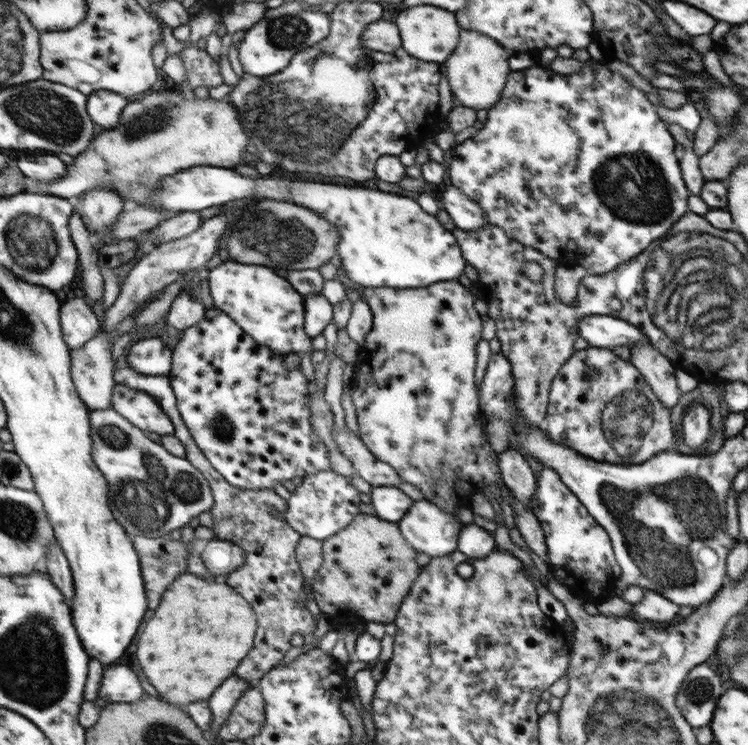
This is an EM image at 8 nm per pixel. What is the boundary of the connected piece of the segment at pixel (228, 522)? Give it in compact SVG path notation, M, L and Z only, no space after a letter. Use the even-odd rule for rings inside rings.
M120 357L114 369L115 380L119 384L130 386L132 389L148 392L161 401L161 407L170 417L174 426L172 433L185 449L187 462L192 463L206 477L213 495L213 505L208 511L212 516L212 525L209 528L214 532L215 539L234 542L244 550L244 563L233 572L221 579L227 586L233 587L255 611L257 618L257 634L253 648L246 654L239 664L236 675L254 685L266 672L269 672L283 658L291 645L291 634L299 633L301 636L313 632L315 622L307 608L303 606L303 592L301 592L301 573L294 550L297 548L301 536L285 522L277 512L286 510L285 499L275 494L274 490L241 490L231 486L210 465L210 461L198 449L191 436L189 428L180 418L176 407L176 400L166 375L147 376L135 370L127 358ZM301 594L301 602L299 602Z

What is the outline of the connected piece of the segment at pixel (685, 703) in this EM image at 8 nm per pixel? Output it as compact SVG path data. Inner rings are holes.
M702 663L691 669L689 676L681 683L677 706L683 719L691 722L690 726L700 728L711 720L715 700L723 694L719 678L725 676L715 674L711 667Z

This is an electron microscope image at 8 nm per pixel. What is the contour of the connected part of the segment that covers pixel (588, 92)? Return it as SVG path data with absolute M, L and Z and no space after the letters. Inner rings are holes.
M589 58L578 72L567 75L539 66L510 71L506 88L502 90L498 101L487 109L483 127L459 138L452 146L453 155L447 167L447 174L449 174L450 184L470 198L485 213L485 219L489 225L497 226L519 244L537 250L558 264L581 266L590 275L603 275L623 262L637 257L653 240L663 236L671 228L671 224L677 222L687 212L685 200L689 192L685 190L681 180L679 164L673 154L673 144L675 142L671 140L671 135L665 130L663 122L655 114L654 106L647 101L646 95L630 85L619 73L609 71L604 61L598 62Z

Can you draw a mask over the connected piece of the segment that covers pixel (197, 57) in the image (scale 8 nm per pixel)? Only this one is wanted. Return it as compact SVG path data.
M190 45L178 52L183 63L186 86L191 89L197 86L205 88L219 87L221 76L217 72L217 62L205 54L205 50L191 48Z

